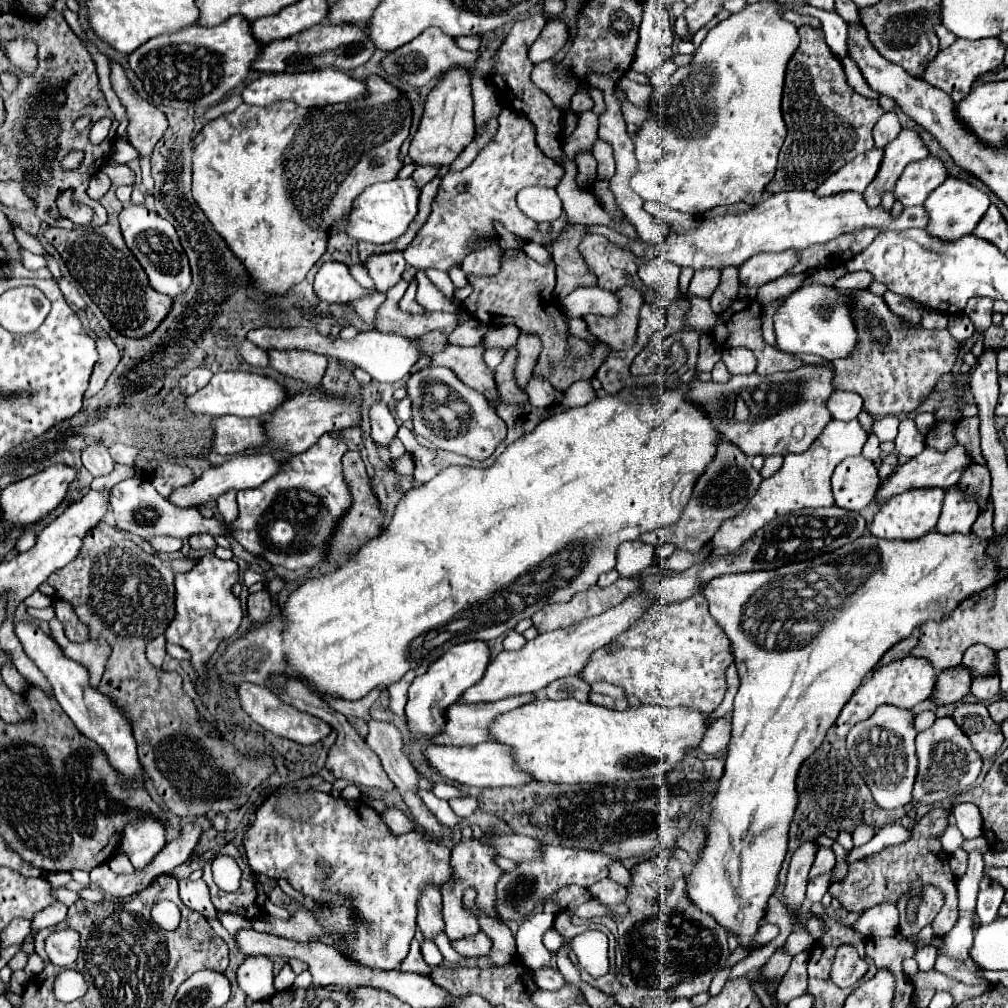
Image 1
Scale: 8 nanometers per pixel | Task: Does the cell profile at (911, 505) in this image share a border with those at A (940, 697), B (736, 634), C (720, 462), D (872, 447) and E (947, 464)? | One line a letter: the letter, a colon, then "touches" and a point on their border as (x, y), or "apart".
A: apart
B: touches (902, 539)
C: apart
D: apart
E: touches (912, 489)

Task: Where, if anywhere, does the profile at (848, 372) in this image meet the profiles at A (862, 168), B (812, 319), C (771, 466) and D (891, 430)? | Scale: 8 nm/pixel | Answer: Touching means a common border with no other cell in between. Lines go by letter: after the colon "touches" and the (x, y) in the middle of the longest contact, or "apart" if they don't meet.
A: apart
B: touches (855, 327)
C: apart
D: touches (888, 415)

